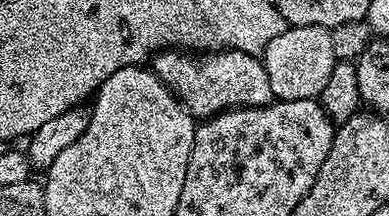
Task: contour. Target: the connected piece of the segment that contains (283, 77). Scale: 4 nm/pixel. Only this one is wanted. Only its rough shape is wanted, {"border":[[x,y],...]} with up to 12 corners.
{"border":[[324,26],[263,51],[274,99],[317,98],[338,60]]}

